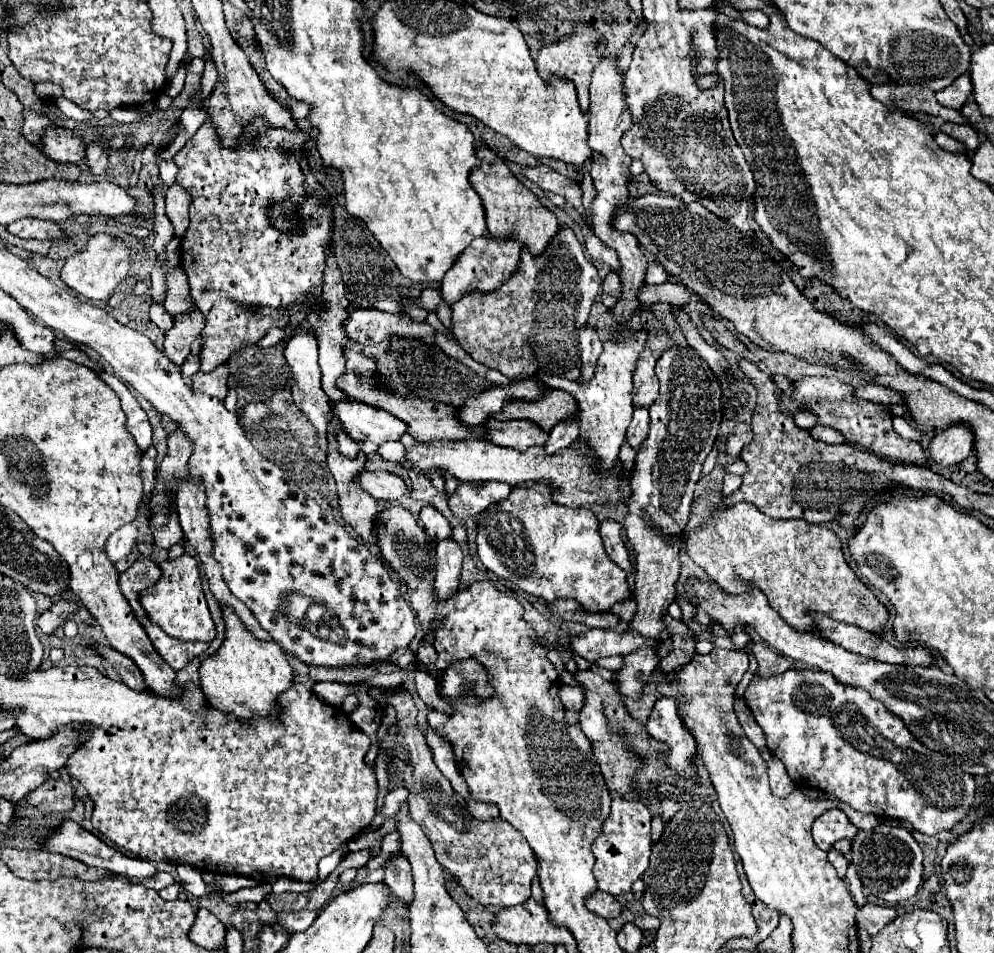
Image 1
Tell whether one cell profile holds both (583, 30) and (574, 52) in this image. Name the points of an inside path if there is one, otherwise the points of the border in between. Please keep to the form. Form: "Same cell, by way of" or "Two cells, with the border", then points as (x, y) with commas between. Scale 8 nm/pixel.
Same cell, by way of (577, 41)

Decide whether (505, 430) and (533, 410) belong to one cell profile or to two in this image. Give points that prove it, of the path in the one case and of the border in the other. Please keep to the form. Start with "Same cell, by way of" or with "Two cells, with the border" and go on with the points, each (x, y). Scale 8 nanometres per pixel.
Two cells, with the border (492, 416), (493, 418), (502, 421), (533, 421), (534, 423), (537, 423), (542, 429), (544, 429), (545, 432), (549, 432)

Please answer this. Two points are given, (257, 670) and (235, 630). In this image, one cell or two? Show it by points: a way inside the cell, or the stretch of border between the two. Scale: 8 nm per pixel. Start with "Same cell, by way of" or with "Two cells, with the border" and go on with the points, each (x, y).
Same cell, by way of (255, 648)

